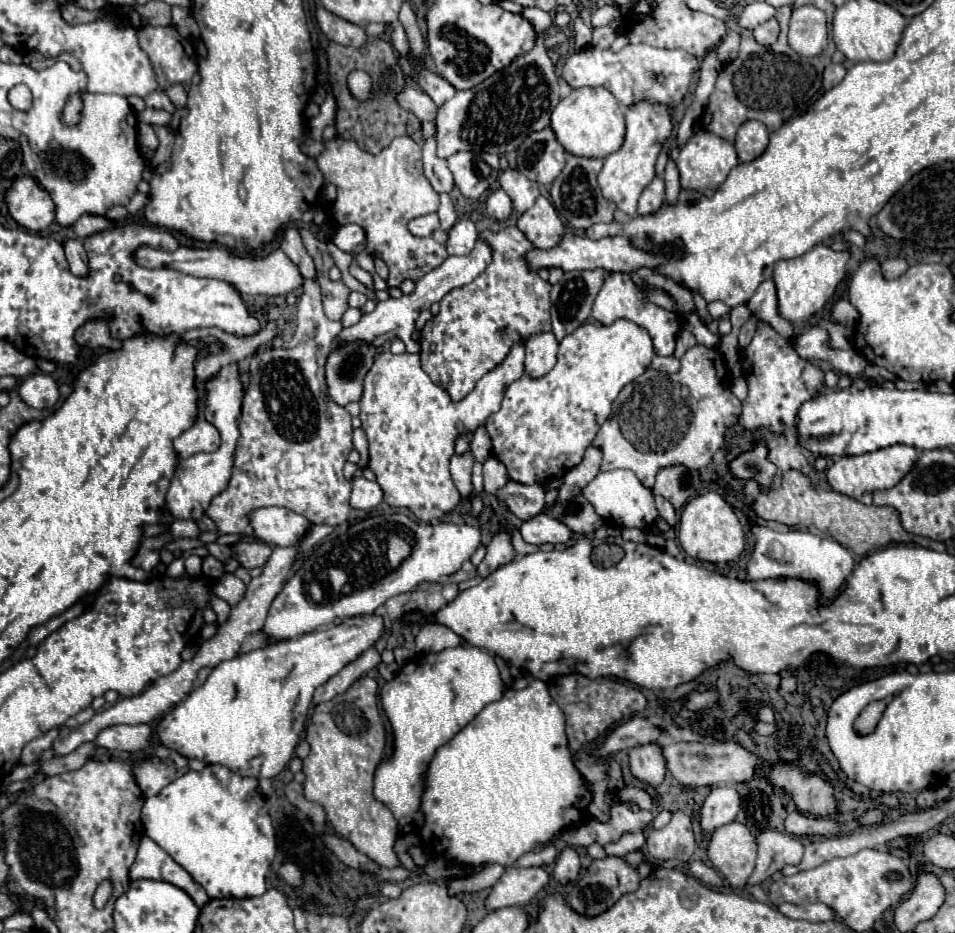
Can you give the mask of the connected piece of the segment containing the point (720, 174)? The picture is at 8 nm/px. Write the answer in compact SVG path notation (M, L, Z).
M697 131L689 143L679 151L679 157L677 157L677 167L679 167L679 173L681 173L681 187L691 187L695 191L703 191L705 195L711 195L711 191L715 191L729 175L729 171L739 163L737 159L737 153L735 153L735 147L717 137L715 133L709 133L709 131Z

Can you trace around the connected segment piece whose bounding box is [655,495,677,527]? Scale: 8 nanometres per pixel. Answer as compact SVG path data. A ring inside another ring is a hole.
M655 495L655 505L657 505L659 515L661 515L671 527L675 527L675 523L677 523L677 515L675 515L673 505L671 505L667 499L663 499L661 495Z

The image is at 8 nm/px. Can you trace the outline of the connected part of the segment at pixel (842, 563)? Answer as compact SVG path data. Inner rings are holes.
M753 525L755 535L755 549L751 553L747 575L751 581L759 579L777 579L777 577L791 577L801 581L811 581L819 587L819 605L829 603L835 599L837 591L845 583L847 575L853 571L853 557L851 553L833 539L819 537L807 531L787 531L777 533L767 527Z

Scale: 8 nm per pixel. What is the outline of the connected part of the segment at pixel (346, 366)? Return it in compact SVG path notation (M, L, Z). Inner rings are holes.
M351 341L333 347L325 365L327 391L331 399L345 407L351 401L359 401L363 395L363 379L373 367L377 347L365 341Z

